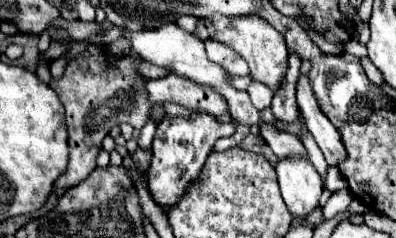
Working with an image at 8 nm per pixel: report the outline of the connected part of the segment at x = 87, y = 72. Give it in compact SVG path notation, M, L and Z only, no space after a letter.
M78 54L72 58L62 74L62 78L52 78L50 88L58 94L62 106L66 108L66 126L68 126L68 148L70 162L66 172L54 182L54 192L68 190L78 182L86 180L90 172L96 168L96 158L102 148L104 136L108 136L110 128L128 122L134 128L142 128L148 114L150 102L144 90L144 78L140 78L134 70L134 64L140 58L128 54L126 58L110 58L108 54L100 56L84 56Z

